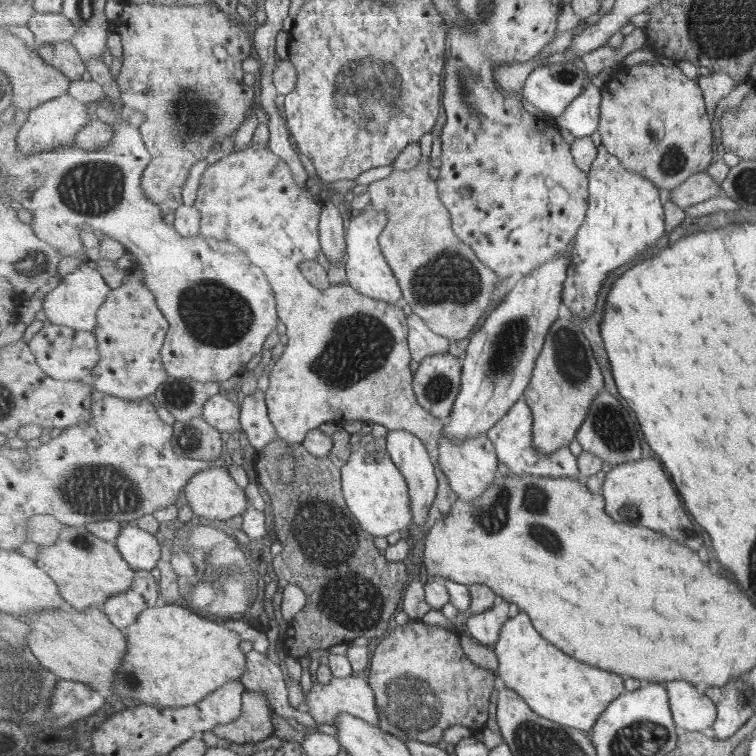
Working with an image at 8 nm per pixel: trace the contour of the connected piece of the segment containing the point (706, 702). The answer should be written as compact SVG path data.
M669 681L666 683L666 687L670 694L670 707L677 728L689 731L691 735L698 731L703 732L705 729L711 730L718 718L718 706L713 702L713 699L709 698L706 693L701 694L691 682Z

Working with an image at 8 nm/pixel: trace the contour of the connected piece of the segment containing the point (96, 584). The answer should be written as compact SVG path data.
M65 525L55 544L40 547L35 564L47 570L66 605L79 612L91 606L103 608L109 597L127 591L133 585L136 573L115 544L88 533L85 526Z

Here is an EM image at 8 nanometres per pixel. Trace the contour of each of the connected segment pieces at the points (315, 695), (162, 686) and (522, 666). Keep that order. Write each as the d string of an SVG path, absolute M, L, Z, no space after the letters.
M353 674L347 678L334 676L329 684L315 682L315 685L312 685L304 699L307 701L312 718L322 728L328 724L335 725L339 714L342 713L353 714L357 718L362 718L373 725L380 724L381 715L378 706L378 696L368 677L359 677Z
M168 601L147 609L127 630L127 656L115 677L115 690L122 700L133 704L159 705L162 707L186 707L196 705L204 698L223 689L227 682L241 681L247 667L247 654L241 651L241 637L237 632L217 622L213 617L197 616L191 608Z
M520 611L505 622L493 647L499 658L496 673L504 686L521 694L539 716L563 726L590 732L611 702L625 692L624 676L573 658L543 638L526 612Z

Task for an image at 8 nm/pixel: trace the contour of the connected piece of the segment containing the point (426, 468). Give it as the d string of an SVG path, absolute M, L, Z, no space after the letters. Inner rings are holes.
M391 430L387 432L387 446L394 464L399 467L403 477L406 479L410 488L410 509L411 514L415 516L413 526L424 529L424 525L429 523L429 514L438 496L439 484L437 466L431 458L431 453L418 435L409 430Z

